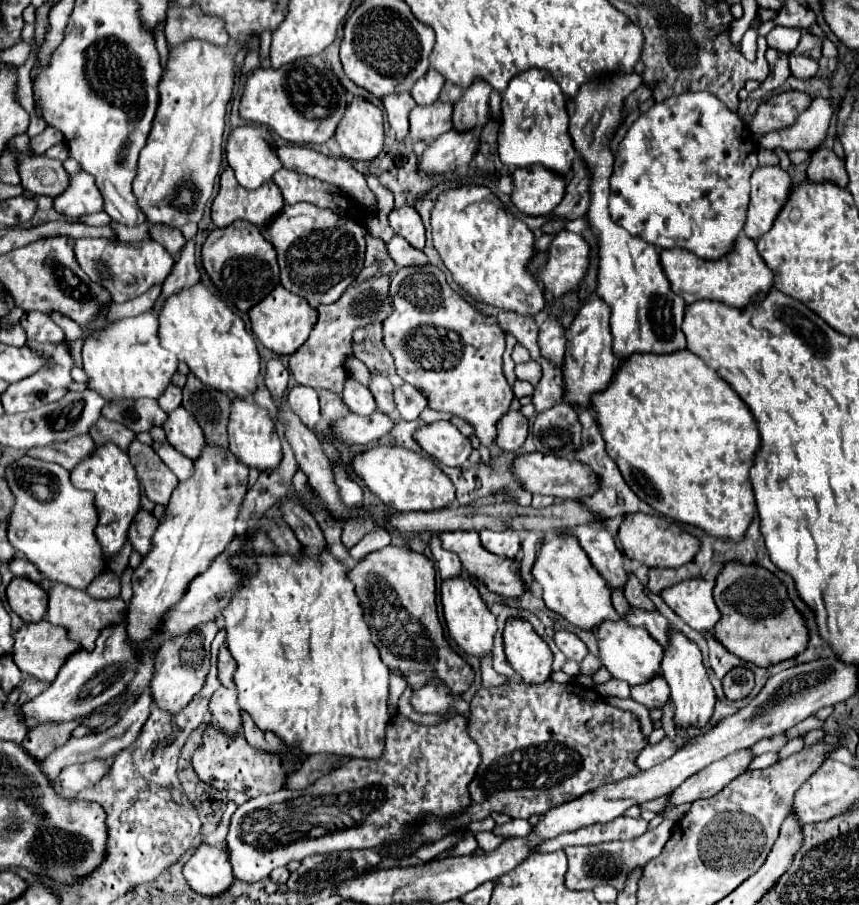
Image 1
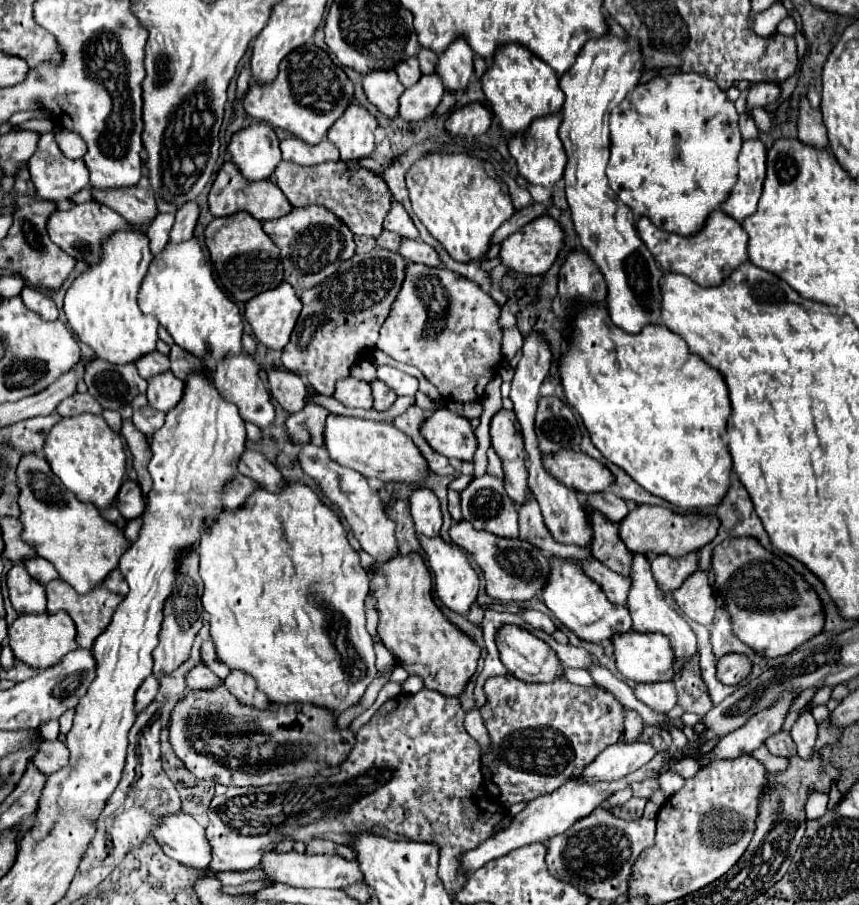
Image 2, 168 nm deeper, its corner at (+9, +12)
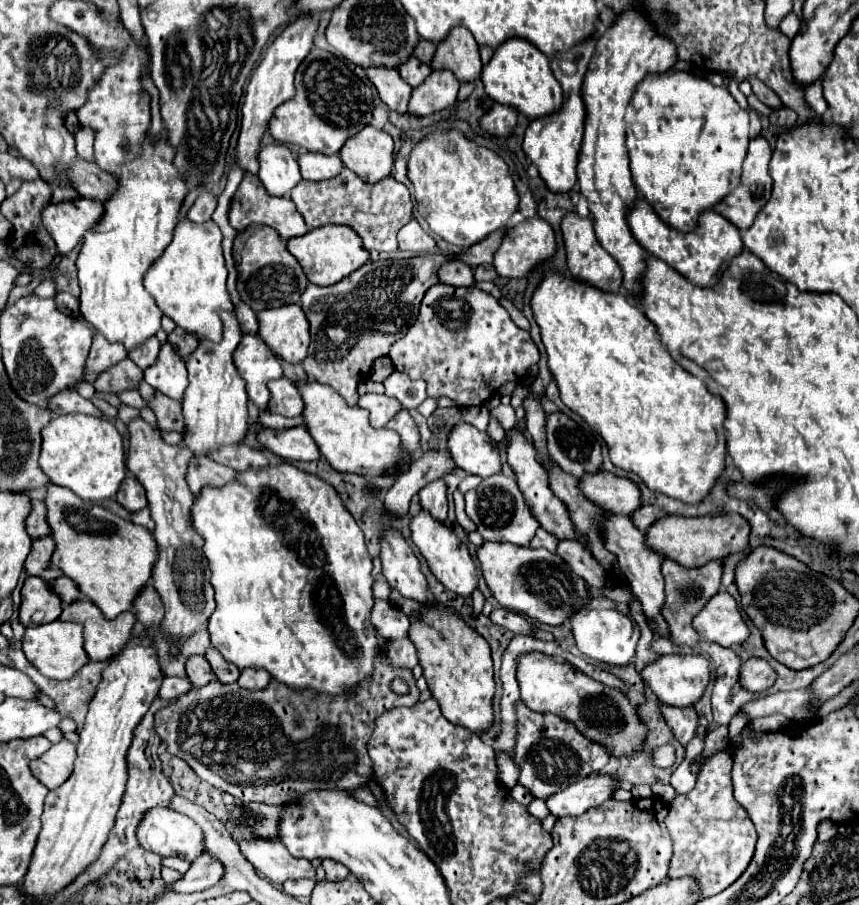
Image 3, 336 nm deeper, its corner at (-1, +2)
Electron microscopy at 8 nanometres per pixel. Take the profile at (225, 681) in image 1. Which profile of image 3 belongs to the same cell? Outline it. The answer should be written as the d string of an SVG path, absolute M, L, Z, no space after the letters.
M208 647L206 657L208 657L208 661L210 661L212 669L214 669L214 675L216 675L216 679L218 679L220 683L236 683L236 681L238 681L240 669L238 669L234 663L226 661L216 647Z

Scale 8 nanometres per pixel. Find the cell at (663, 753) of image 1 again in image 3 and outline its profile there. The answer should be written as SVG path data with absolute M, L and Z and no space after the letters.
M592 773L590 777L586 777L574 785L570 785L568 789L548 797L546 807L554 817L580 815L586 809L602 805L608 797L612 797L616 791L616 783L618 781L612 779L610 775Z

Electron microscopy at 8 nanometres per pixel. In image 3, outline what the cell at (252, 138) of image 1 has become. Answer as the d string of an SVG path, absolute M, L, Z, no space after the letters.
M272 143L260 151L258 177L270 195L288 195L302 179L298 161L286 145Z

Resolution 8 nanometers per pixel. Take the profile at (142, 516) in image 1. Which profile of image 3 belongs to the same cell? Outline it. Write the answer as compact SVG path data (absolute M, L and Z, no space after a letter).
M126 477L120 485L120 491L116 493L116 501L130 513L144 509L146 503L146 491L140 485L140 481L136 477Z

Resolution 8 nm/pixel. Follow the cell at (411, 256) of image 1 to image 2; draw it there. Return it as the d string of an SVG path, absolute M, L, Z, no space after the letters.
M402 239L402 245L398 249L400 255L404 255L410 263L424 263L428 267L440 267L442 261L438 257L438 253L426 245L424 241L408 241L408 239Z

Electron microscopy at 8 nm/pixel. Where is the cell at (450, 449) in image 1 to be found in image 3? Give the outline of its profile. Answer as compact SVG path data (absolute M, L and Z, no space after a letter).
M460 423L452 429L448 449L454 463L470 475L490 477L502 469L498 445L488 437L488 433L482 433L468 423Z

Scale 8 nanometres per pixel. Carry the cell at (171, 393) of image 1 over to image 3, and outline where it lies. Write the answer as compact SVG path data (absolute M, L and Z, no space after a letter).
M150 337L150 339L146 339L142 345L130 349L128 357L130 357L140 369L146 369L148 365L152 365L152 363L156 361L158 351L160 351L160 343L158 343L158 339L156 339L156 337Z

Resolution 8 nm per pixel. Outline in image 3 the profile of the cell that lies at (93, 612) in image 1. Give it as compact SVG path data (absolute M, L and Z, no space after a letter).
M78 599L74 605L64 607L60 619L84 625L84 645L90 661L108 661L120 653L120 649L130 641L136 625L134 613L122 613L118 619L108 621L88 599Z

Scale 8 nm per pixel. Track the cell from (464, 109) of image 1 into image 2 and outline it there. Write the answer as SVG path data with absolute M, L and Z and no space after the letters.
M466 41L454 43L454 47L450 47L450 51L444 51L440 55L436 73L440 75L440 79L448 91L464 93L468 89L470 77L474 73L472 57L474 57L474 53L470 51Z

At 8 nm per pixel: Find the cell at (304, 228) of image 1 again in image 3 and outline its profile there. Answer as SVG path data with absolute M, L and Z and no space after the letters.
M324 225L320 229L308 231L304 237L288 239L288 251L300 261L308 281L314 285L334 285L348 277L352 271L360 269L370 257L362 245L360 235L352 231L352 227L344 225Z

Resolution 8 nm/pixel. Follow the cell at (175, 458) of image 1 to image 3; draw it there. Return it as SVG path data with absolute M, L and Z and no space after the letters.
M126 389L126 391L122 391L122 393L118 395L118 399L120 399L122 403L130 405L130 407L136 407L136 409L140 409L140 407L146 407L146 403L144 403L144 399L140 397L138 389Z

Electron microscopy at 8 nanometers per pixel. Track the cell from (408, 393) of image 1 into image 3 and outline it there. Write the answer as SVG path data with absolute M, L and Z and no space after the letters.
M394 371L384 381L384 387L386 387L386 395L398 399L406 409L418 407L428 397L424 381L420 381L420 379L412 381L406 373L400 373L400 371Z

